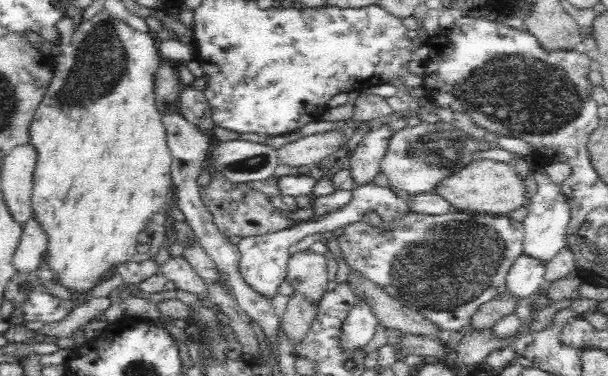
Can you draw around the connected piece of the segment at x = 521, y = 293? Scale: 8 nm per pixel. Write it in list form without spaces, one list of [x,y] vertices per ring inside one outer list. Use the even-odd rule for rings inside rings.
[[[522,255],[514,260],[514,264],[509,266],[505,278],[505,292],[514,300],[514,302],[522,302],[537,288],[544,285],[543,280],[544,265]]]

